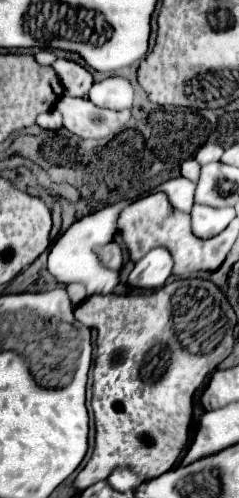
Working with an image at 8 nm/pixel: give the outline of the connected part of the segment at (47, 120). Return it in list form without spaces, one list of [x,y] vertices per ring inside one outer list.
[[[52,109],[52,111],[46,111],[46,113],[38,115],[36,123],[44,129],[60,129],[62,127],[62,115],[56,109]]]

